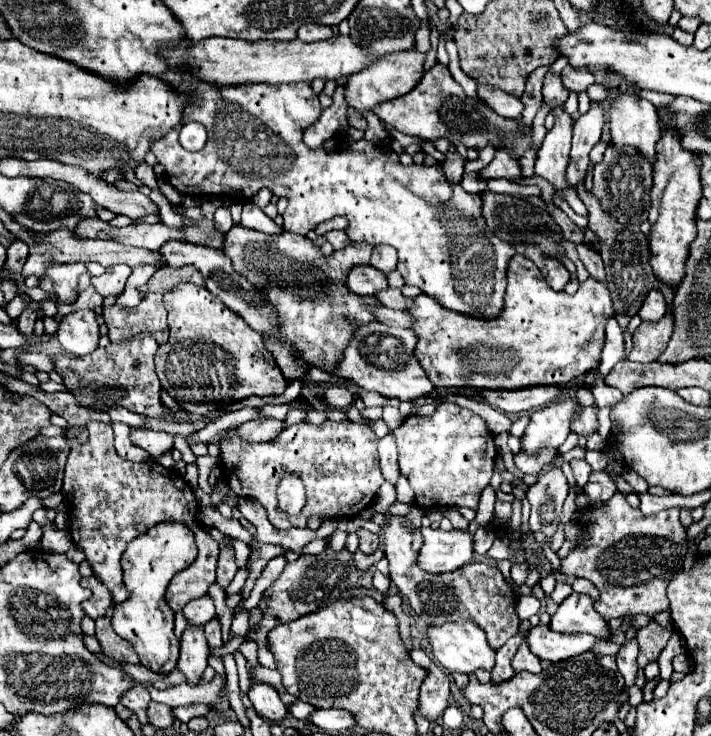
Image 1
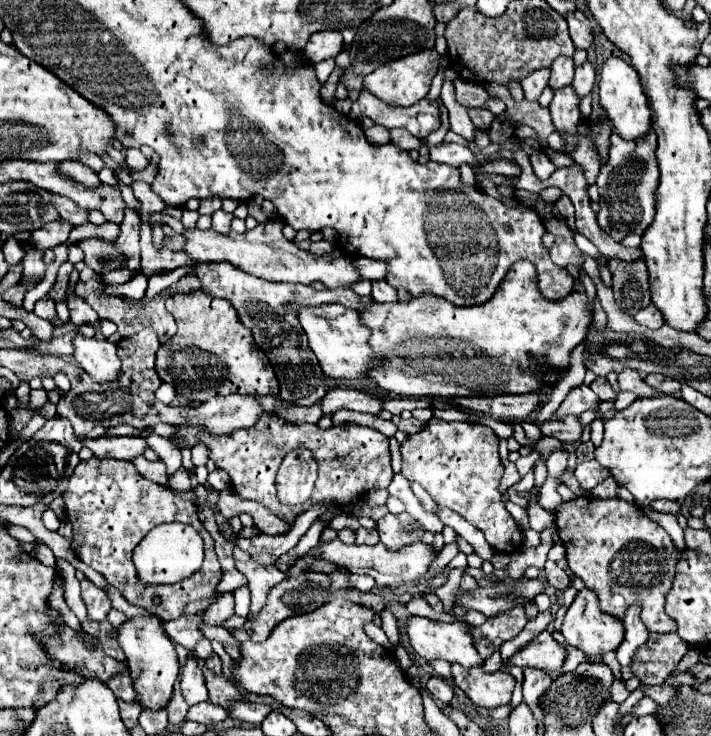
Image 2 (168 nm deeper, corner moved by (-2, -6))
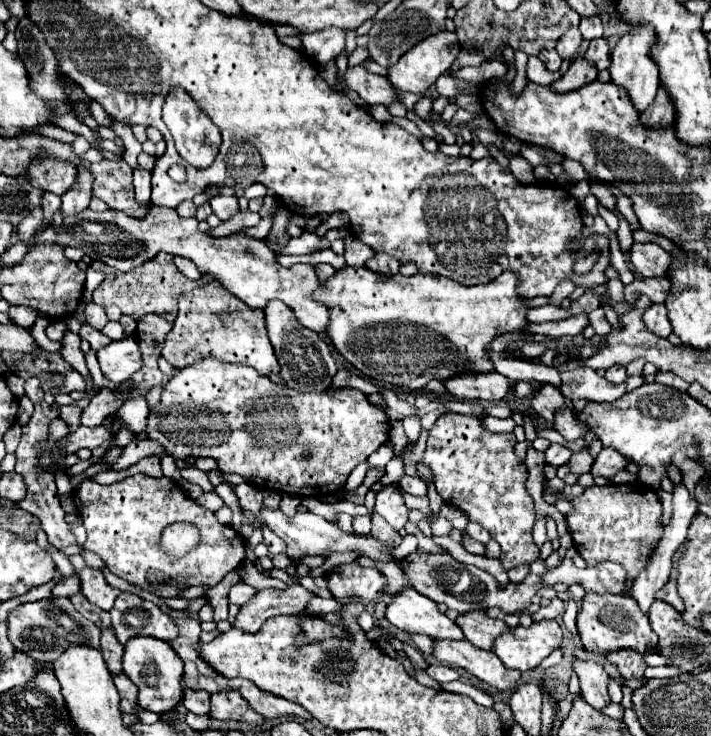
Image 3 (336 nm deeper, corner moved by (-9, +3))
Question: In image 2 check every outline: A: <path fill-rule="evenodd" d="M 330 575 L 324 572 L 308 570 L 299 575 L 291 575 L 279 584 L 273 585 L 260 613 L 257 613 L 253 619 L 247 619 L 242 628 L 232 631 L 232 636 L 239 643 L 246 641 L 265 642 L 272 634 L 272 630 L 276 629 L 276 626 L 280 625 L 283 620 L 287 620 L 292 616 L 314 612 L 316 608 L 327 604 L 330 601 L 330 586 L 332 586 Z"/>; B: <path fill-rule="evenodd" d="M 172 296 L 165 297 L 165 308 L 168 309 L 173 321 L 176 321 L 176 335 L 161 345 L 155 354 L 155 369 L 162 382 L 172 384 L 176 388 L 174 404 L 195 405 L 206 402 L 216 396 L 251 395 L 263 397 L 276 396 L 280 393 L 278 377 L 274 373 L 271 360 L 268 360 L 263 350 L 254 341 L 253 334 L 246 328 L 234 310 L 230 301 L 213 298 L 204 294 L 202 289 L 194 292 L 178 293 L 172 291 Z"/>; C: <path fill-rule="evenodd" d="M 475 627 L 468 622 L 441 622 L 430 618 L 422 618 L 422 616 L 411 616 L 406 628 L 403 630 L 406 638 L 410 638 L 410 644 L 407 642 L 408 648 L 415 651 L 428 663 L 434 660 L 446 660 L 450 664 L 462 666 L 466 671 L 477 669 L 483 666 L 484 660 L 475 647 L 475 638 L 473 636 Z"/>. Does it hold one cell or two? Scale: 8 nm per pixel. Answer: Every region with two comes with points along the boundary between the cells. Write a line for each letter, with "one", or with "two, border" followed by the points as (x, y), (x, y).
A: one
B: one
C: one

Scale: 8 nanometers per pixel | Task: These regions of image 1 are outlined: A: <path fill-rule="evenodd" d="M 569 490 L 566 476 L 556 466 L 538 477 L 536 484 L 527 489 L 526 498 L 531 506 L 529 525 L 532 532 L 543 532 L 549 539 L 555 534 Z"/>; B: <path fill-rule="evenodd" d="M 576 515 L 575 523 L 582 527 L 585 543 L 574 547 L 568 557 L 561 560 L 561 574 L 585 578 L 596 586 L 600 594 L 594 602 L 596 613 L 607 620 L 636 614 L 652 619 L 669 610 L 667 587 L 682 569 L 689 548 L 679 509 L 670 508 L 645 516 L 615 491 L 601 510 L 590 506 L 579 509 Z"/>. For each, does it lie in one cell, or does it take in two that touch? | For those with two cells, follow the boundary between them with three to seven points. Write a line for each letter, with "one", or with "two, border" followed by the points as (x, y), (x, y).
A: one
B: one

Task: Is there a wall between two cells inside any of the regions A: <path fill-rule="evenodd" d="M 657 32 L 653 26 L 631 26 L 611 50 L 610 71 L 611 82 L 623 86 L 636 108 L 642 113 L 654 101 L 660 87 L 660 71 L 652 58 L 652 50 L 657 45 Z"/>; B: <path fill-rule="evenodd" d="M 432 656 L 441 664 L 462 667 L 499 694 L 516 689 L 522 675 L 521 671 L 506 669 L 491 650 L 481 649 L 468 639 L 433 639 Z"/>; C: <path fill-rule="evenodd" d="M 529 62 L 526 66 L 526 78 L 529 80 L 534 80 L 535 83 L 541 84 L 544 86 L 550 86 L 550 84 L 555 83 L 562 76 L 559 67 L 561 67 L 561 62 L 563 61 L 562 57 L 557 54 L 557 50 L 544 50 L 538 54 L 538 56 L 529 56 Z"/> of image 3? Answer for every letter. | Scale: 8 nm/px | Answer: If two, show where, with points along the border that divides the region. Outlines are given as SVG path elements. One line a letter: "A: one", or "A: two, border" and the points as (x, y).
A: one
B: one
C: two, border (538, 55), (542, 63), (549, 70), (558, 71)

